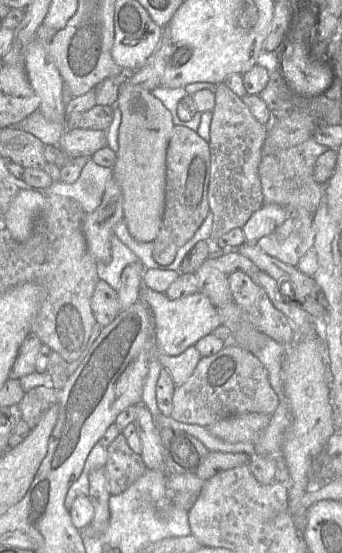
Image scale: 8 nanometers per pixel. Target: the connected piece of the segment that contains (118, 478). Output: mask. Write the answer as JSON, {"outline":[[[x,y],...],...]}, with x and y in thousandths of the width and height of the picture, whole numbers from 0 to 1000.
{"outline":[[[357,783],[316,807],[304,846],[325,895],[363,890],[430,848],[415,826],[377,808]]]}

